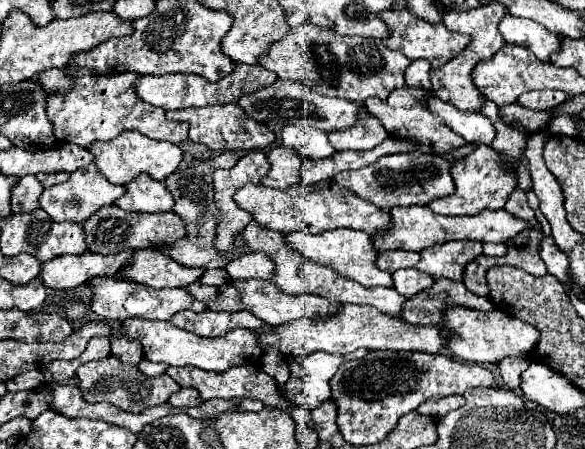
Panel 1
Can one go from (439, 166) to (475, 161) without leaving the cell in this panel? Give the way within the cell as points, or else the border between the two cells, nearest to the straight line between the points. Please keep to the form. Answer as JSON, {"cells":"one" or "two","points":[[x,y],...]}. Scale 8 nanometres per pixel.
{"cells":"two","points":[[428,206],[435,199],[450,197],[455,193],[456,187],[450,172],[452,161]]}

